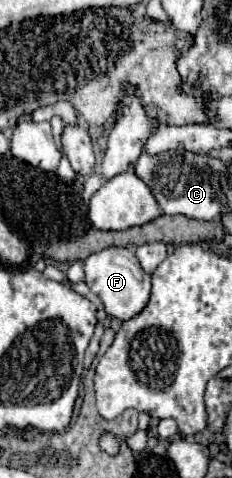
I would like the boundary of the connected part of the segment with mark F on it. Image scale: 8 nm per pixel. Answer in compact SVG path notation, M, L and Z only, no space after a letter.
M105 248L91 254L85 262L85 284L105 306L105 312L121 322L137 316L149 302L151 294L151 276L143 272L141 264L135 258L133 248Z

